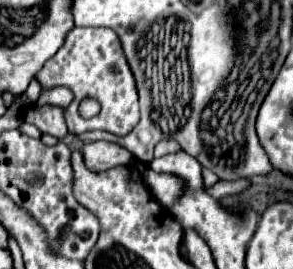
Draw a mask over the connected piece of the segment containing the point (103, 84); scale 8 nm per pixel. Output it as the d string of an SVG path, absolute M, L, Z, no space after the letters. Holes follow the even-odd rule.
M75 27L67 33L63 47L43 65L43 69L35 75L41 89L53 89L65 85L73 91L73 101L65 109L65 123L69 133L85 133L93 129L108 131L119 137L127 135L139 123L139 95L137 85L131 73L131 67L123 55L119 37L111 29L91 29L91 27ZM93 97L101 103L101 113L93 119L83 119L77 111L77 105L85 99Z

